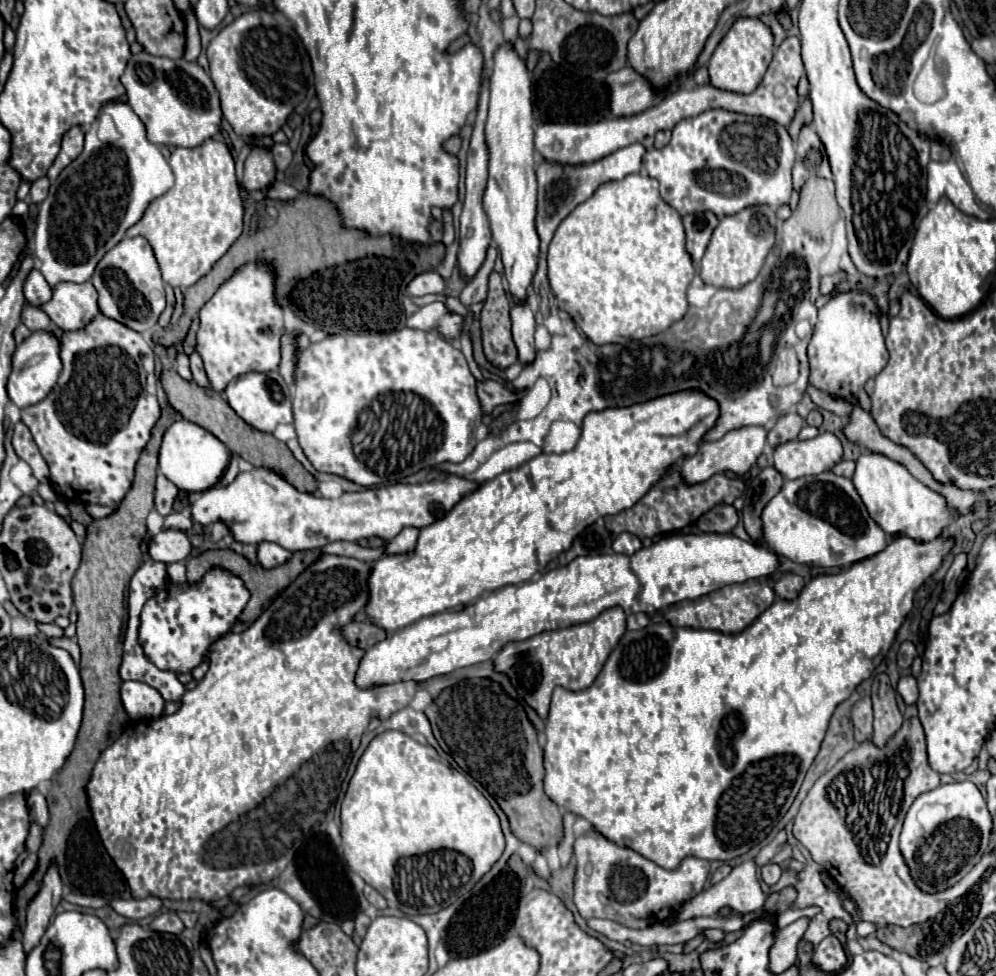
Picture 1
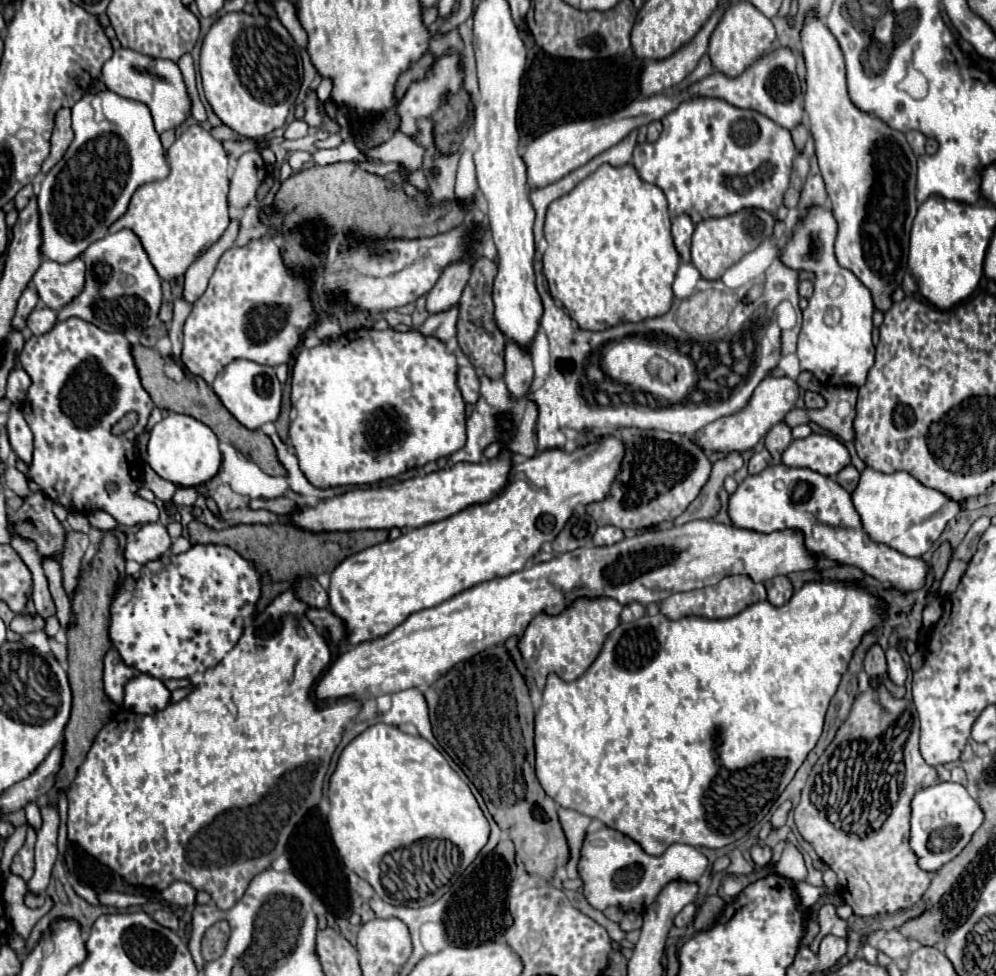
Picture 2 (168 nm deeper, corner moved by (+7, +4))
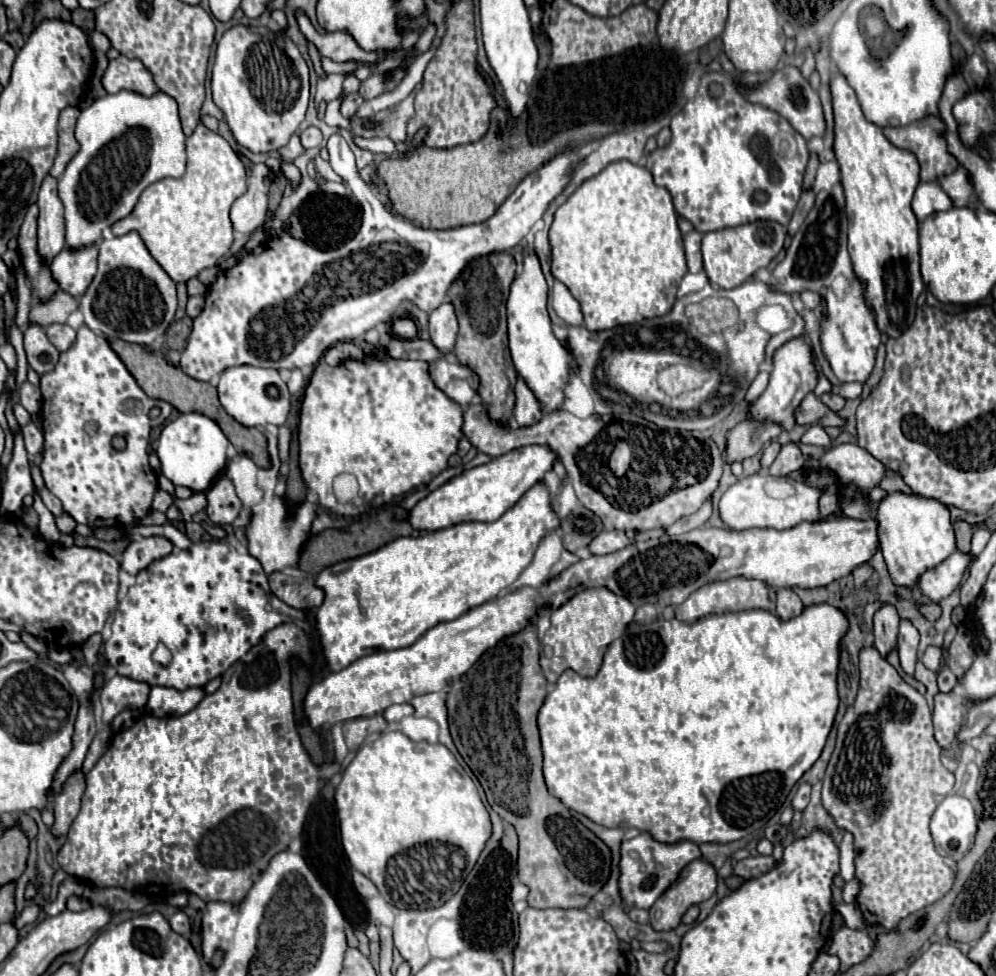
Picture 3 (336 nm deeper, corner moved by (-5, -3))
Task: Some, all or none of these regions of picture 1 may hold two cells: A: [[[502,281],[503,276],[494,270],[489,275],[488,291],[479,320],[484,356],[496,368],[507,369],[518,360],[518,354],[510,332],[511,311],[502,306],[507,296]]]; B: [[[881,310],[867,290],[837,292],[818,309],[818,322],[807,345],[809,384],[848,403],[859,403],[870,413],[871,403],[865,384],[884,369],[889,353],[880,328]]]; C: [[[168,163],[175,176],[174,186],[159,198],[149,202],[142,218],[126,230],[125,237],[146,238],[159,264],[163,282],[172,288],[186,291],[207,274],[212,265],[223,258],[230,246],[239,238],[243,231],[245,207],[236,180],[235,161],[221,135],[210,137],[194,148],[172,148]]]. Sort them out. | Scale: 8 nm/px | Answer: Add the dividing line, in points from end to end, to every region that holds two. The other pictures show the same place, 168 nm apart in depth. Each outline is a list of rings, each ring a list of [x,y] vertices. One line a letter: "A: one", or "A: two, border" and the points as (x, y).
A: one
B: one
C: one

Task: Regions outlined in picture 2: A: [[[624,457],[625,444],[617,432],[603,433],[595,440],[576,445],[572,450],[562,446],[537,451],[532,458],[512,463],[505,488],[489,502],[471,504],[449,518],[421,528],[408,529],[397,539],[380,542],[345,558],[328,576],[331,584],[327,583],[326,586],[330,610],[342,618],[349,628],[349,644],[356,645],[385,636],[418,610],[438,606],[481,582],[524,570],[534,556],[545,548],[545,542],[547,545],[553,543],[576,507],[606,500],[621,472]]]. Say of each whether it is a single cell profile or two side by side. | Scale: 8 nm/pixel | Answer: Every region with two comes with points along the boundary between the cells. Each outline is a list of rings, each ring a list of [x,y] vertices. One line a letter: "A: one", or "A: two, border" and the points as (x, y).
A: one

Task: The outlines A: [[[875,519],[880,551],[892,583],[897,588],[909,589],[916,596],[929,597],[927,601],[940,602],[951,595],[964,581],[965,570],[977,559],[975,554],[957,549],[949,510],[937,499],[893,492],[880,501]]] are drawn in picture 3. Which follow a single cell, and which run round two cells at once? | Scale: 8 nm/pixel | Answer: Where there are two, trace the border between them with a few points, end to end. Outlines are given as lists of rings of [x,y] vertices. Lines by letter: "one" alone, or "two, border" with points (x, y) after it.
A: two, border (957, 550), (936, 566), (929, 568), (918, 579), (919, 594)

